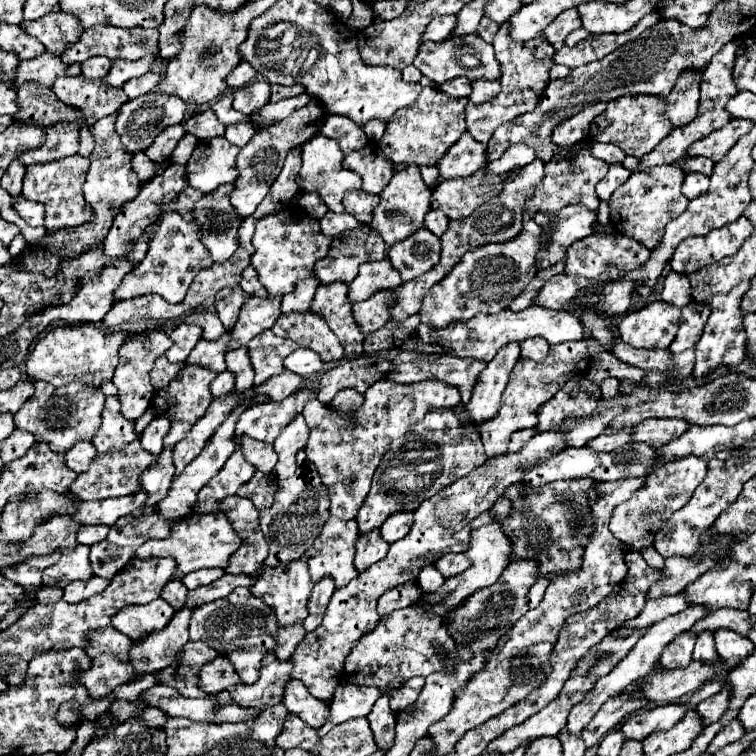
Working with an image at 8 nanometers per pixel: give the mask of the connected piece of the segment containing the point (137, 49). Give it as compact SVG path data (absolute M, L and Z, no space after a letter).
M96 26L96 28L86 28L76 44L64 50L62 62L64 64L74 64L74 62L84 62L92 56L108 56L110 60L124 58L124 60L138 60L146 54L158 54L158 30L156 28L114 28L114 26Z

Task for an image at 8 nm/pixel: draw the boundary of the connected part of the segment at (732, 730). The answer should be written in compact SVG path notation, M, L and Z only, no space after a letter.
M734 720L732 724L728 724L714 740L712 740L712 744L708 746L708 754L716 754L720 748L724 748L726 744L732 744L732 742L736 742L736 740L740 740L744 736L744 728L740 726L740 722L738 720Z

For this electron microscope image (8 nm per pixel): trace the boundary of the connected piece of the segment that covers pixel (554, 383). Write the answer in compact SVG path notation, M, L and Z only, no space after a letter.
M564 342L550 348L548 362L536 364L532 360L520 358L510 374L510 382L502 394L502 400L496 416L486 420L478 427L481 440L488 458L507 453L510 434L517 430L535 428L538 424L536 411L544 402L548 402L572 376L584 372L588 368L590 354L586 350L586 342Z

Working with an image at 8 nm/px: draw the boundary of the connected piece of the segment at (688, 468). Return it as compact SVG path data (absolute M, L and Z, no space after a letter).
M686 456L684 460L668 462L662 470L654 470L648 476L644 488L636 490L630 500L616 506L610 520L612 534L620 542L628 544L632 550L642 550L652 546L656 532L664 528L666 520L670 520L670 514L680 510L692 498L692 492L704 480L704 476L706 476L706 462L700 460L698 456Z

